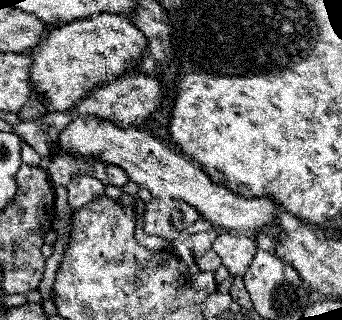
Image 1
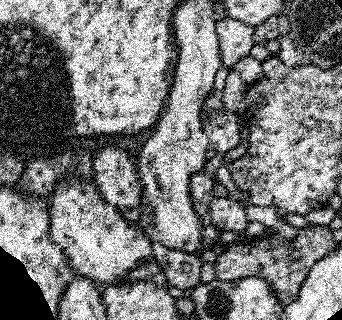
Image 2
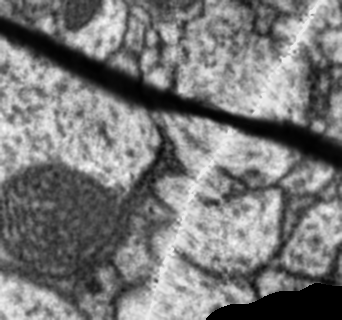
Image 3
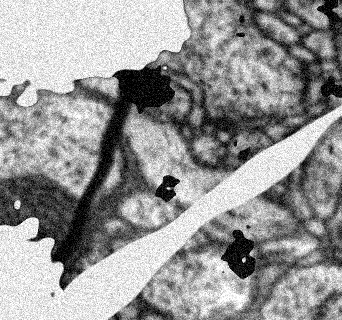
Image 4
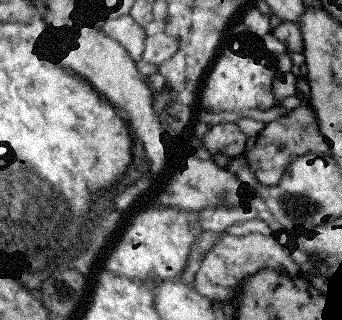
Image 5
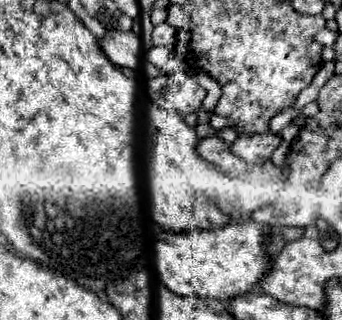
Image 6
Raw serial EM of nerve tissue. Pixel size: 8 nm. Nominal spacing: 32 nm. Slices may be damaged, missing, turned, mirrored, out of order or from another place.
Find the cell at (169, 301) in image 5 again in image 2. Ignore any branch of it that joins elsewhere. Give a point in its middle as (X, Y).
(81, 317)

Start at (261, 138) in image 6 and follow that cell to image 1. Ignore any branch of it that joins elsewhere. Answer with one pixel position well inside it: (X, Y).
(85, 191)

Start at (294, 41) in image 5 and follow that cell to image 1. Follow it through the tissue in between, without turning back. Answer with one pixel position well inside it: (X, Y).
(31, 316)

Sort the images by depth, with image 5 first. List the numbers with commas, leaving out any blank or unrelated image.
5, 4, 3, 2, 6, 1

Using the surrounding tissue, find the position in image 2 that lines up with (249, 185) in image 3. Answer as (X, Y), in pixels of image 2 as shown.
(140, 219)

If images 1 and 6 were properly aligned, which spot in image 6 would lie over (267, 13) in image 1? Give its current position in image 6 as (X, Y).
(63, 237)

